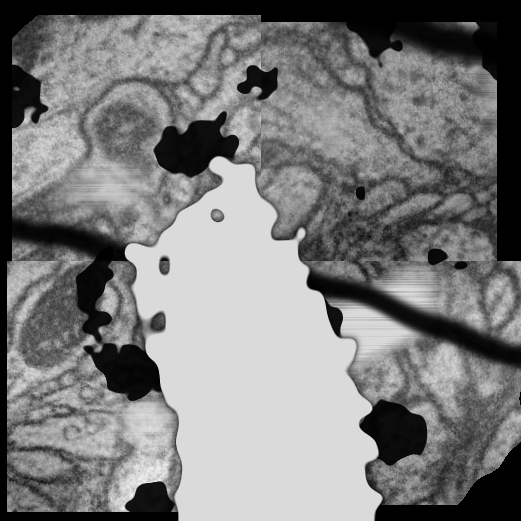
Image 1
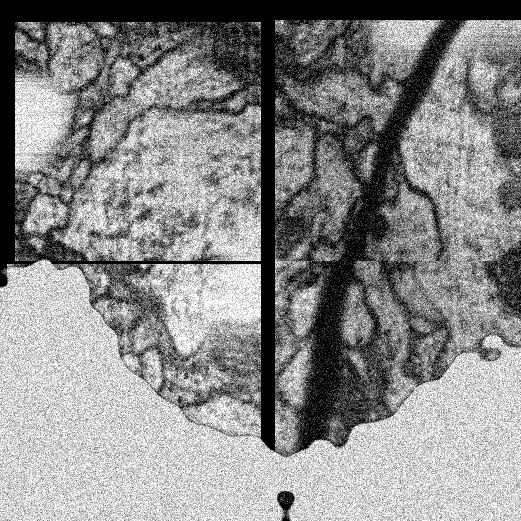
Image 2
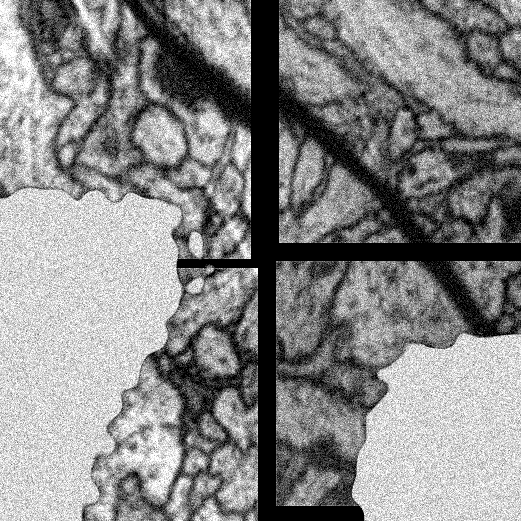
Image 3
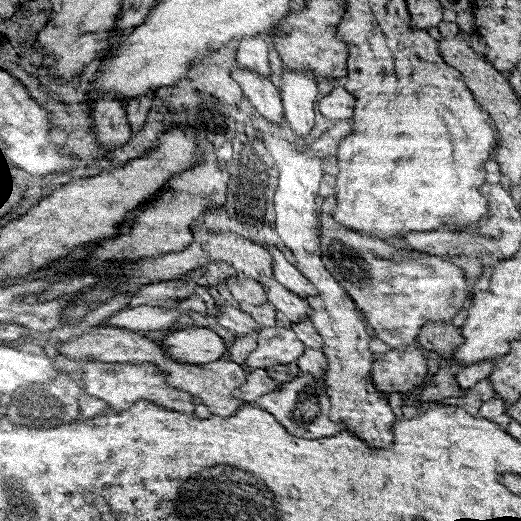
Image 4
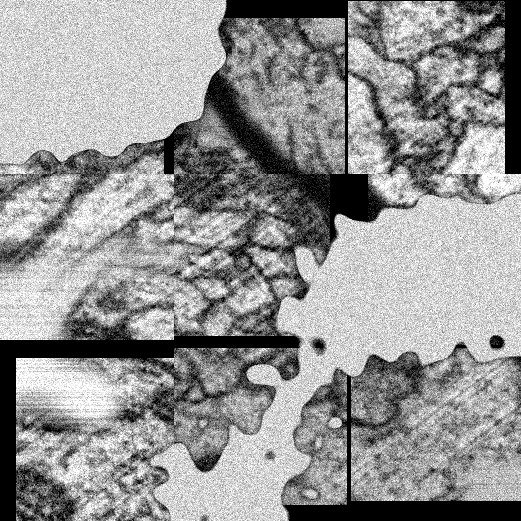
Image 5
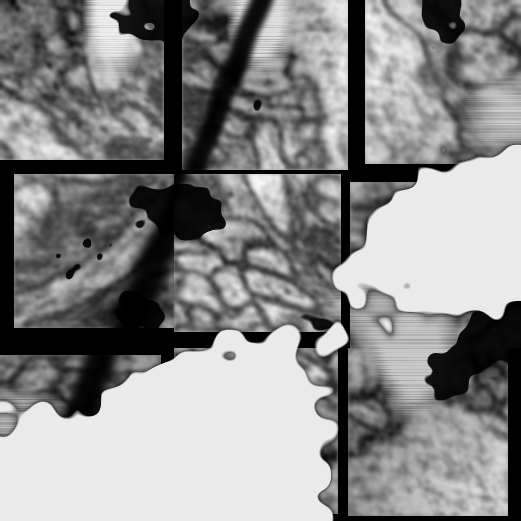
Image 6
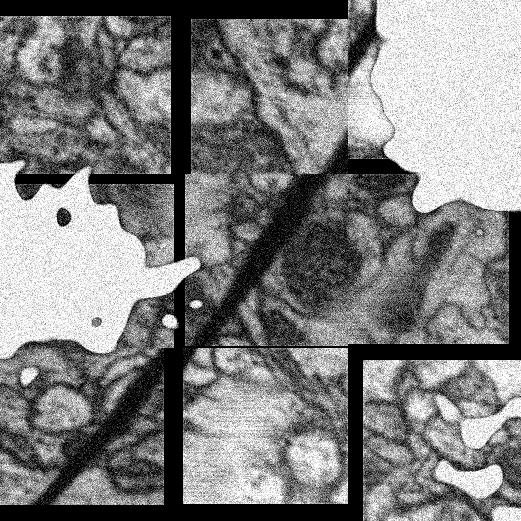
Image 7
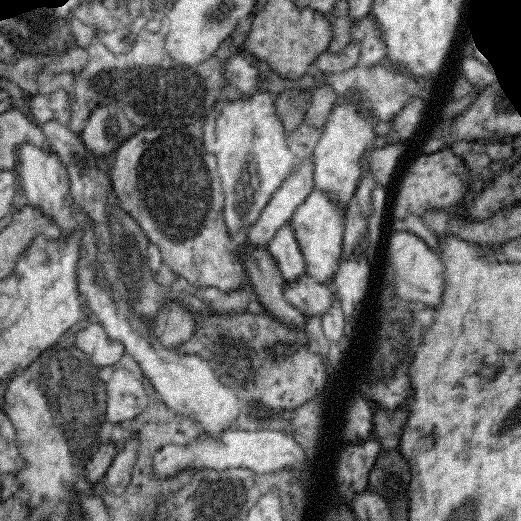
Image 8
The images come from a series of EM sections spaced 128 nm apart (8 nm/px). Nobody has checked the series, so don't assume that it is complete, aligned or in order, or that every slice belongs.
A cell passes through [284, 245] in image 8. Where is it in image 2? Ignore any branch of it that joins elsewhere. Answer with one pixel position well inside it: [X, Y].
[307, 306]

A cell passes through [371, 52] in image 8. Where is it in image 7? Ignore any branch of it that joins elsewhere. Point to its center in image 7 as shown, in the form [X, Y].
[406, 498]

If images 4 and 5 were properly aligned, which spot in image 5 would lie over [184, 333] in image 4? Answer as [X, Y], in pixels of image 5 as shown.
[152, 314]

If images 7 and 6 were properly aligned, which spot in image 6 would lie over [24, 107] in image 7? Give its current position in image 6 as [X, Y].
[63, 27]

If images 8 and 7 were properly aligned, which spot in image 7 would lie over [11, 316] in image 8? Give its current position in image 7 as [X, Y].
[317, 118]

